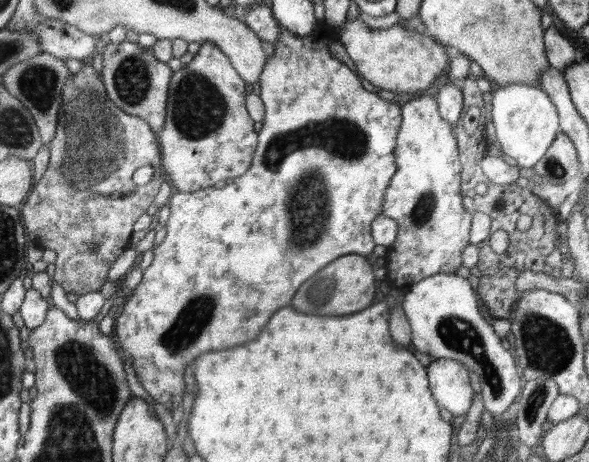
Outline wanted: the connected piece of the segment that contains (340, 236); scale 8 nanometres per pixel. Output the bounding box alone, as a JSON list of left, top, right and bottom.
[113,20,401,412]

